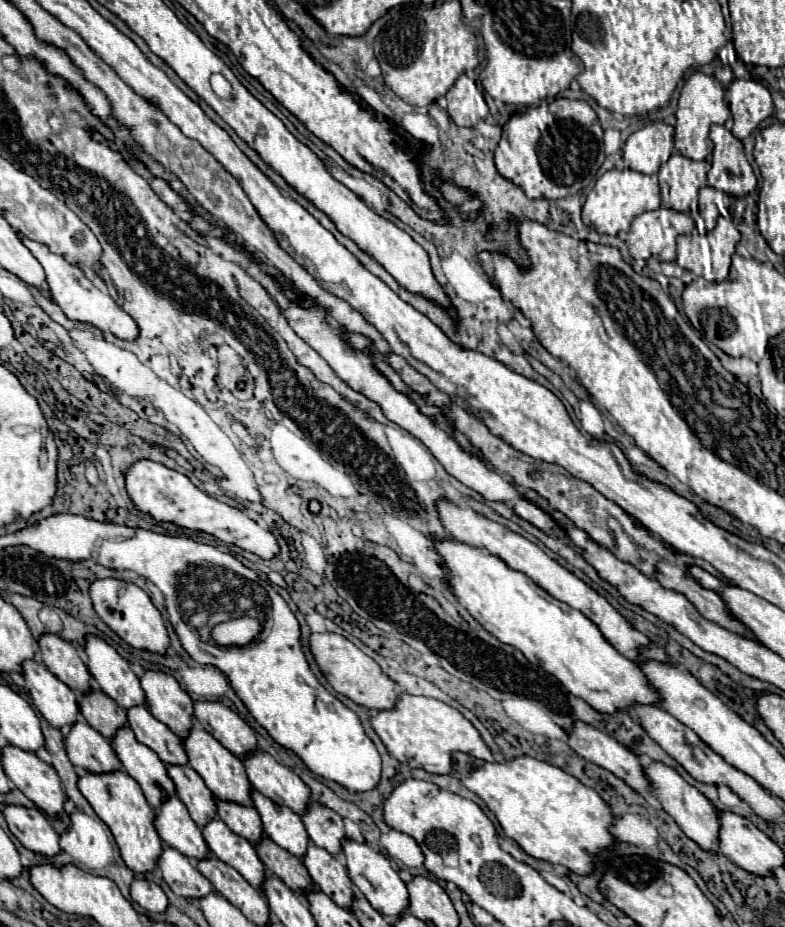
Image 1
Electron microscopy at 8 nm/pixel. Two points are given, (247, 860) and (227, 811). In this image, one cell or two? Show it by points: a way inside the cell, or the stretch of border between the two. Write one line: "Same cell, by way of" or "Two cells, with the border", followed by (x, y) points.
Two cells, with the border (217, 817), (225, 822), (235, 834), (246, 838), (246, 841), (254, 845)

